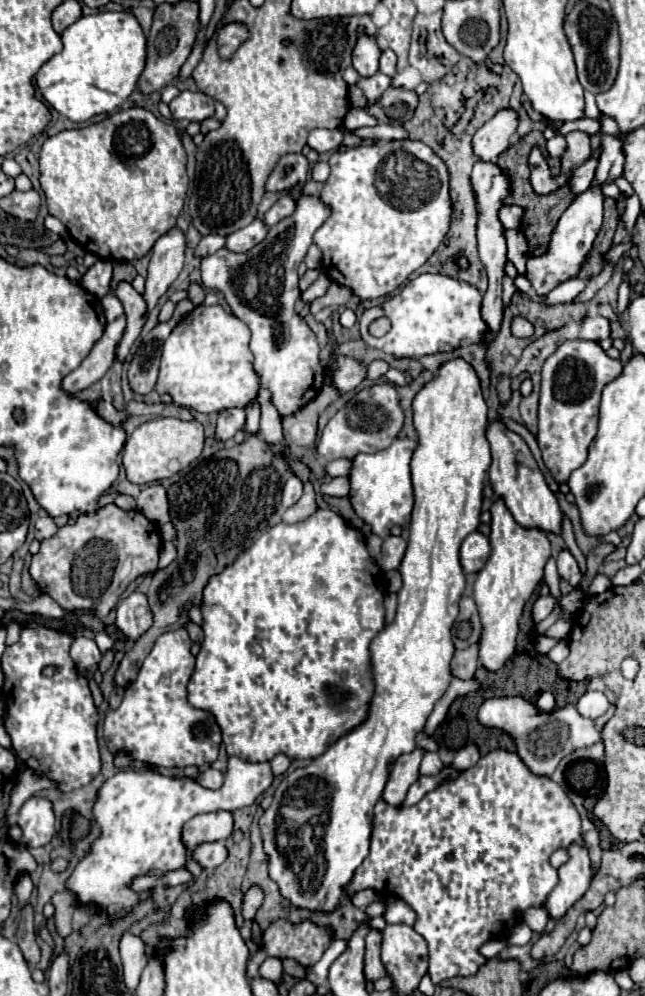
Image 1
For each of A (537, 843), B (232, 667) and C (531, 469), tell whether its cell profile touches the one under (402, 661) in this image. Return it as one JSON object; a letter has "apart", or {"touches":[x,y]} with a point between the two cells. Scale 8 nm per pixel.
{"A":{"touches":[368,849]},"B":{"touches":[370,701]},"C":{"touches":[489,451]}}

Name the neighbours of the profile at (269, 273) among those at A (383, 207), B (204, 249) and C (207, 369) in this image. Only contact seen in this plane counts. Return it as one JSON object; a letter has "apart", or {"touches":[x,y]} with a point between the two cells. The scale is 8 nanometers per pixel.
{"A":{"touches":[325,220]},"B":{"touches":[212,253]},"C":{"touches":[248,343]}}

